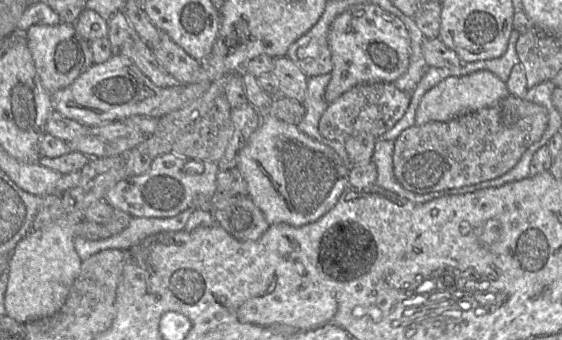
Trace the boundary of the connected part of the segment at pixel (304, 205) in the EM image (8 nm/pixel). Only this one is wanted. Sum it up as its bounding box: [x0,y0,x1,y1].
[236,116,350,227]

